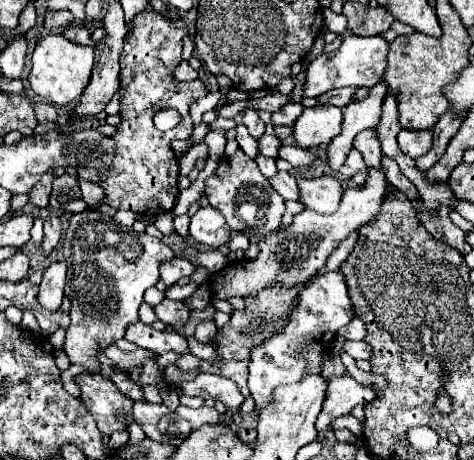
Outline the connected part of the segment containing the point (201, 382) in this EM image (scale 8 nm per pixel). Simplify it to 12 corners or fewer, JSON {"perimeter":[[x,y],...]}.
{"perimeter":[[200,373],[180,379],[176,391],[222,401],[236,409],[244,401],[234,381]]}

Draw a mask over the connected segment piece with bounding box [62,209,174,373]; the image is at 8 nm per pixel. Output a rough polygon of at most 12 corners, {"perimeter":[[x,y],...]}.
{"perimeter":[[106,213],[62,241],[72,301],[64,353],[98,355],[140,321],[174,251]]}

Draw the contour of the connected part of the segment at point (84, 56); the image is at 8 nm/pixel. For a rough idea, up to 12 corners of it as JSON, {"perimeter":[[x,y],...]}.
{"perimeter":[[60,33],[32,53],[32,91],[70,105],[90,83],[94,49]]}

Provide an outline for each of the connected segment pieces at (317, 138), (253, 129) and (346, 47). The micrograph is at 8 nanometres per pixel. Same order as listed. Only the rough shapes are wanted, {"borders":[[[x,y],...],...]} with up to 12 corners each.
{"borders":[[[334,105],[304,109],[294,123],[302,149],[328,145],[342,111]],[[246,109],[242,123],[254,139],[260,139],[264,121],[258,111]],[[346,37],[310,63],[304,97],[374,87],[388,43]]]}

